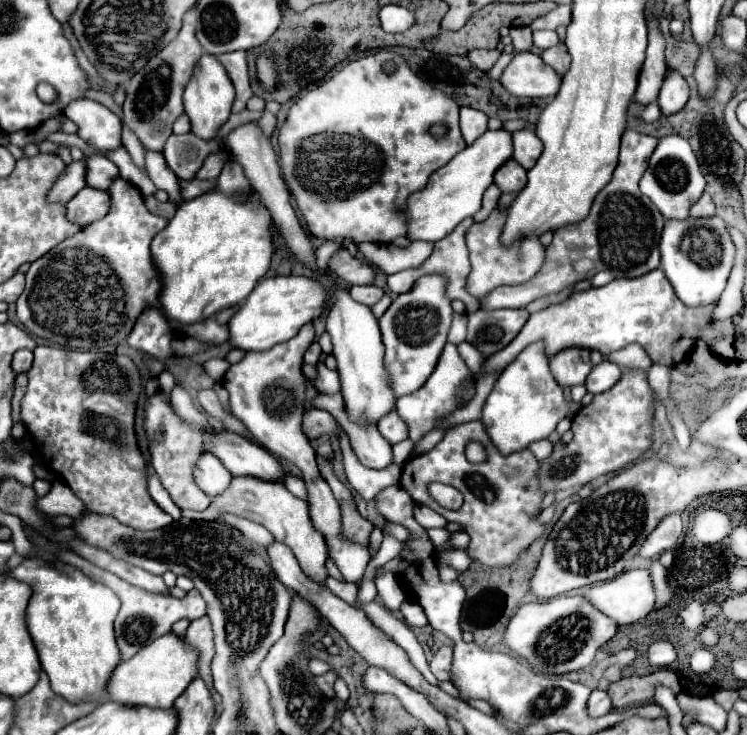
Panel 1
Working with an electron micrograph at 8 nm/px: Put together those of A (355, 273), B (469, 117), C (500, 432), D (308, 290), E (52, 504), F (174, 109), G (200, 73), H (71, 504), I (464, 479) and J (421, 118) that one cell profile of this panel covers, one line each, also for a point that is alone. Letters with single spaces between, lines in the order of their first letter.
A
B
C
D
E H
F
G
I
J

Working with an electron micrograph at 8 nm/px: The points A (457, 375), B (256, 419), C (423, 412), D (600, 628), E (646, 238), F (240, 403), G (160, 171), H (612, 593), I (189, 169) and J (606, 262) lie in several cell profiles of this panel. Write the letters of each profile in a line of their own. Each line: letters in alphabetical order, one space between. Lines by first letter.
A C
B F
D
E J
G
H
I

